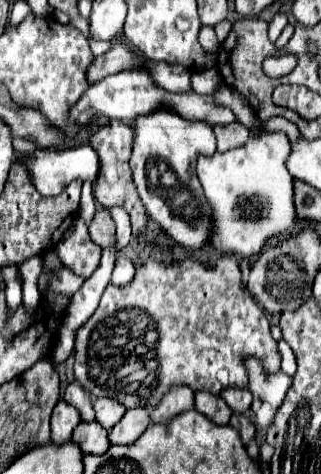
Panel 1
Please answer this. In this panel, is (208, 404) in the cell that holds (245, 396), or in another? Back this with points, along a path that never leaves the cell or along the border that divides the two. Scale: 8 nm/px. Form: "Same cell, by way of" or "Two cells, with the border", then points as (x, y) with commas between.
Two cells, with the border (219, 395), (220, 397), (222, 397), (224, 401), (226, 401), (226, 403), (230, 406), (230, 409), (234, 412), (235, 415)

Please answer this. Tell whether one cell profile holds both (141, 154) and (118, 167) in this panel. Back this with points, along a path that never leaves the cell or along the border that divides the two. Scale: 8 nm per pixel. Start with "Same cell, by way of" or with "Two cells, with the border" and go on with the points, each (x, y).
Two cells, with the border (134, 133), (133, 149), (129, 164), (139, 198), (146, 208), (150, 221)

